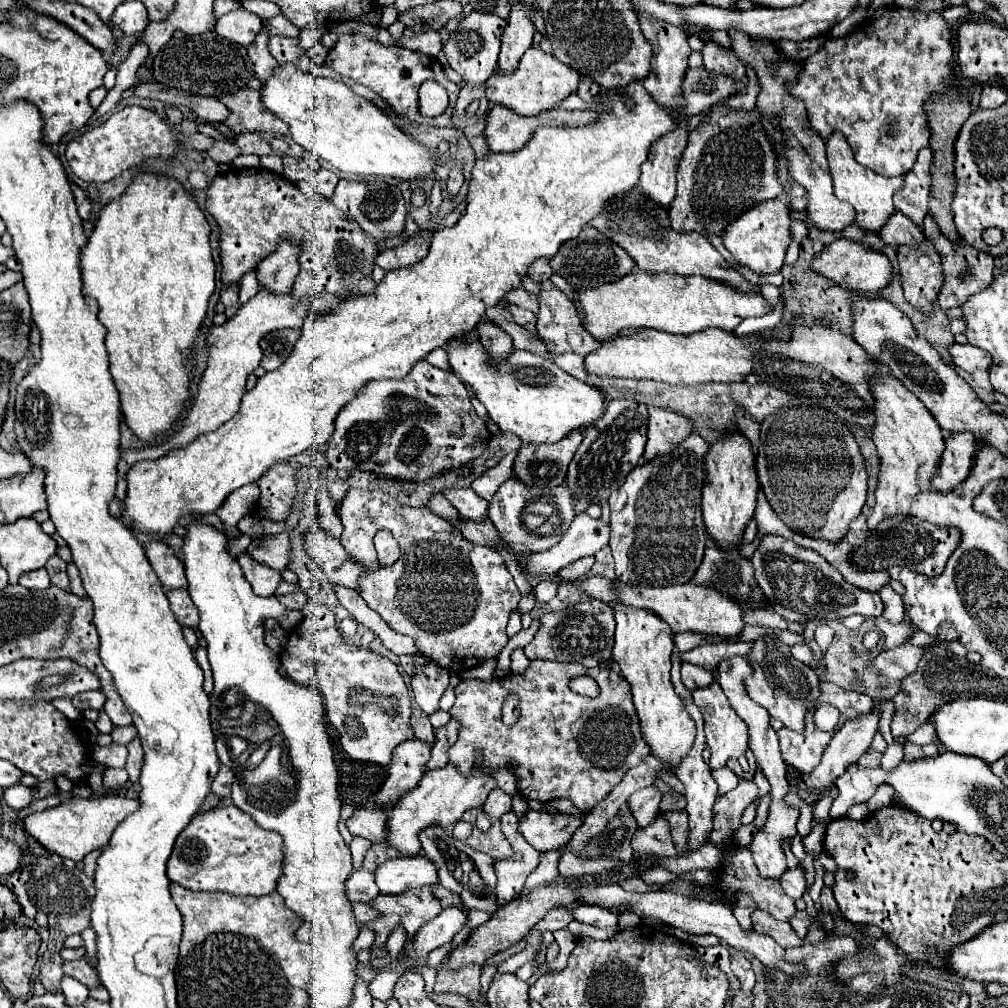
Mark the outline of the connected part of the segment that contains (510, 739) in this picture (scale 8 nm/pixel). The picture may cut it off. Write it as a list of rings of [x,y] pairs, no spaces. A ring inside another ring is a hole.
[[[531,661],[525,673],[511,673],[505,679],[463,679],[455,687],[455,703],[449,713],[463,725],[459,739],[449,749],[449,765],[453,765],[461,775],[473,775],[473,771],[493,775],[495,771],[505,769],[517,779],[517,789],[525,799],[549,803],[553,799],[565,797],[585,813],[589,813],[599,801],[603,801],[609,791],[623,779],[623,775],[651,753],[651,747],[645,743],[639,727],[629,683],[613,669],[587,669],[575,661]],[[577,675],[593,677],[599,685],[599,697],[589,699],[573,693],[569,689],[569,679]],[[507,695],[519,697],[519,719],[511,727],[505,727],[505,723],[501,721],[501,709]],[[475,755],[479,755],[481,761],[475,761]]]

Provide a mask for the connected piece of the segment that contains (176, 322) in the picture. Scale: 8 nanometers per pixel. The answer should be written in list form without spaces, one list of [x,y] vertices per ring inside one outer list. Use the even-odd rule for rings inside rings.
[[[137,175],[135,183],[115,201],[111,201],[109,205],[105,205],[105,209],[99,213],[99,219],[95,223],[95,229],[87,241],[87,247],[83,247],[81,251],[81,269],[83,269],[83,291],[87,297],[95,299],[99,305],[99,321],[105,325],[107,329],[107,337],[105,337],[105,345],[109,351],[109,373],[117,385],[117,391],[121,395],[121,407],[123,407],[123,417],[127,427],[133,431],[133,435],[151,445],[157,443],[159,439],[165,439],[165,435],[175,427],[175,423],[181,419],[181,415],[187,409],[187,401],[189,401],[189,377],[191,373],[197,369],[195,365],[195,339],[205,323],[207,317],[207,307],[209,307],[209,299],[215,291],[215,265],[213,265],[213,257],[211,257],[211,247],[209,247],[209,225],[205,221],[205,215],[199,211],[195,199],[191,193],[187,193],[175,179],[167,179],[167,177],[157,177],[157,175]]]

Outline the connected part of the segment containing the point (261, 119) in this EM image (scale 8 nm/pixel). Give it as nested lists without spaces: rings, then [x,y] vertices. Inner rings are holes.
[[[241,89],[237,93],[225,95],[221,101],[231,111],[225,125],[229,125],[235,135],[245,133],[245,131],[271,131],[277,135],[285,133],[283,129],[287,125],[281,119],[275,119],[275,115],[271,115],[263,107],[263,103],[259,99],[259,91]]]

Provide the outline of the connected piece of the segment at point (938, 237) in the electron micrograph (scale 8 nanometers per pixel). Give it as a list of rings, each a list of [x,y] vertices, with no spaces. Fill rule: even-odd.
[[[927,215],[923,219],[923,233],[925,237],[935,245],[939,257],[941,257],[941,269],[943,269],[943,289],[939,291],[937,297],[937,305],[941,309],[951,309],[951,307],[961,307],[969,295],[975,295],[979,291],[983,291],[983,287],[987,287],[993,279],[993,259],[989,255],[983,255],[981,251],[975,251],[975,247],[959,241],[953,243],[949,237],[945,237],[939,229],[939,225],[931,219],[931,215]]]

